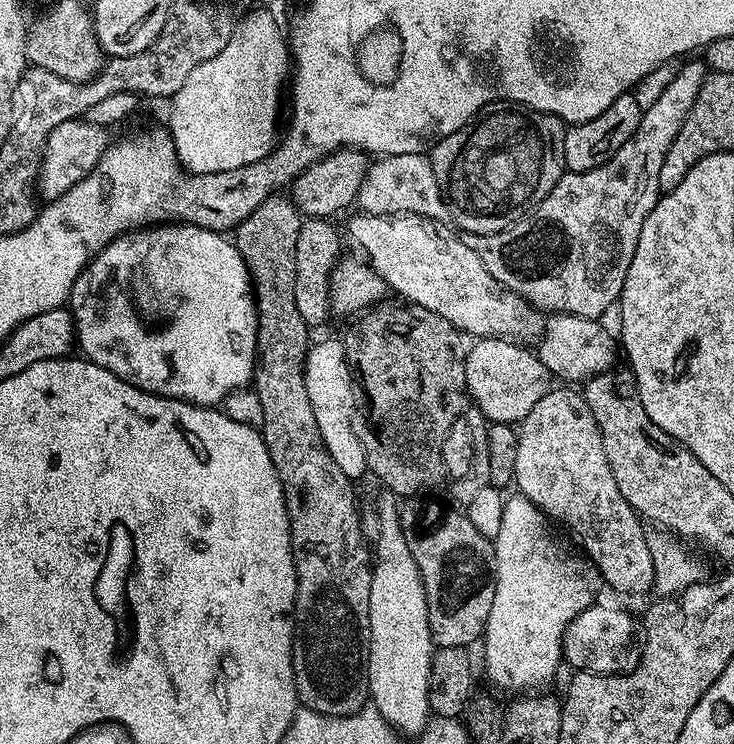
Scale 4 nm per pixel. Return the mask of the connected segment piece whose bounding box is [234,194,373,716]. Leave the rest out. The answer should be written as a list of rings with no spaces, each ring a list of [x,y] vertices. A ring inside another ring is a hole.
[[[274,194],[250,214],[234,229],[234,243],[236,249],[248,267],[248,277],[252,279],[252,291],[256,297],[256,370],[254,373],[254,387],[258,398],[262,401],[262,418],[264,426],[262,435],[266,442],[266,450],[270,454],[270,462],[274,462],[274,470],[282,482],[284,501],[290,522],[292,535],[292,561],[296,567],[296,610],[294,613],[294,631],[292,634],[292,669],[299,703],[305,708],[314,710],[318,714],[327,716],[352,716],[369,703],[368,690],[368,639],[370,638],[370,590],[373,565],[370,563],[370,548],[364,545],[366,533],[362,527],[362,511],[356,505],[356,492],[352,489],[353,481],[342,470],[338,470],[338,462],[330,458],[326,450],[326,442],[322,442],[322,434],[318,430],[318,422],[314,418],[314,406],[310,406],[310,394],[306,394],[306,378],[304,377],[304,363],[308,357],[310,339],[308,332],[310,325],[304,321],[302,314],[298,314],[298,305],[294,302],[294,250],[298,246],[298,230],[302,223],[302,215],[296,204],[287,195]]]

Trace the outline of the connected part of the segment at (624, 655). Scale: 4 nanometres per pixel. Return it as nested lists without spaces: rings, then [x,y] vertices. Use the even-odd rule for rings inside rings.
[[[594,602],[582,614],[578,614],[564,631],[563,663],[576,672],[593,672],[599,676],[615,676],[631,672],[640,662],[642,655],[638,647],[638,624],[628,612],[607,608]]]

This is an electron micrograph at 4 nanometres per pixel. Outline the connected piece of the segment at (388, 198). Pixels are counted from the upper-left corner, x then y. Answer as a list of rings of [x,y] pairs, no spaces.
[[[419,151],[401,156],[386,156],[377,159],[365,174],[355,203],[361,213],[369,216],[395,216],[414,212],[441,222],[449,219],[448,207],[444,205],[444,195],[440,193],[438,178],[434,178],[434,166],[427,155],[419,156]]]

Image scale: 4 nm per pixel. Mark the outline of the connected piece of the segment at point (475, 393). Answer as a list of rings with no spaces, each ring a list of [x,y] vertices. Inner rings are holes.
[[[480,338],[469,347],[464,387],[471,403],[493,424],[519,425],[534,405],[553,387],[554,377],[523,343],[499,338]]]

